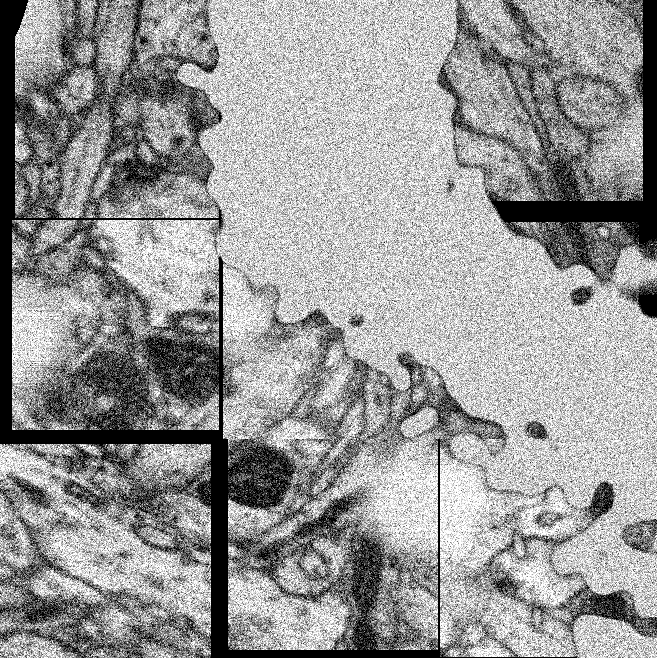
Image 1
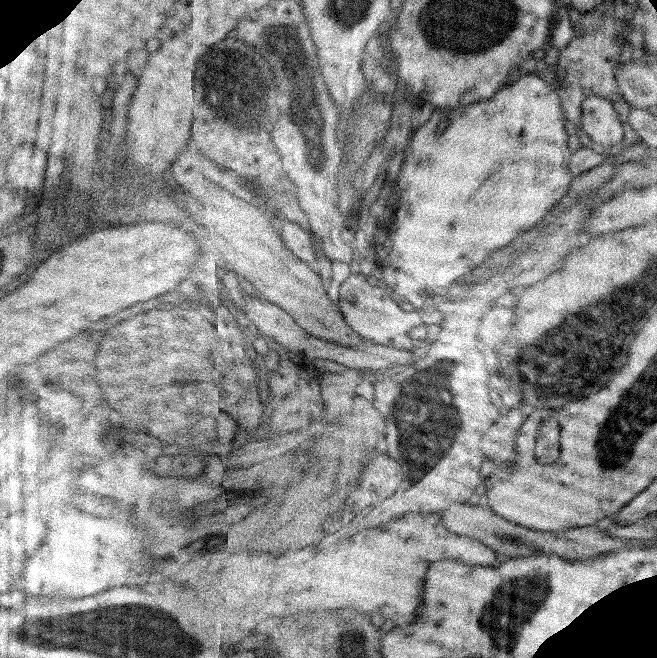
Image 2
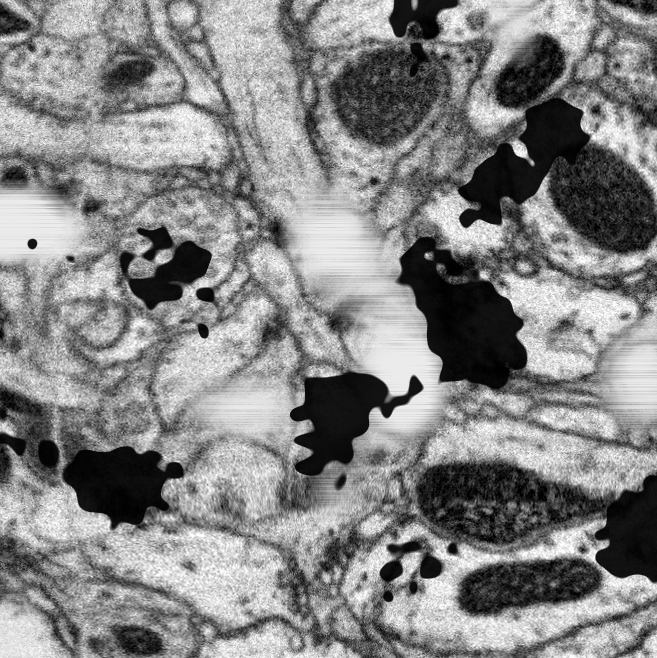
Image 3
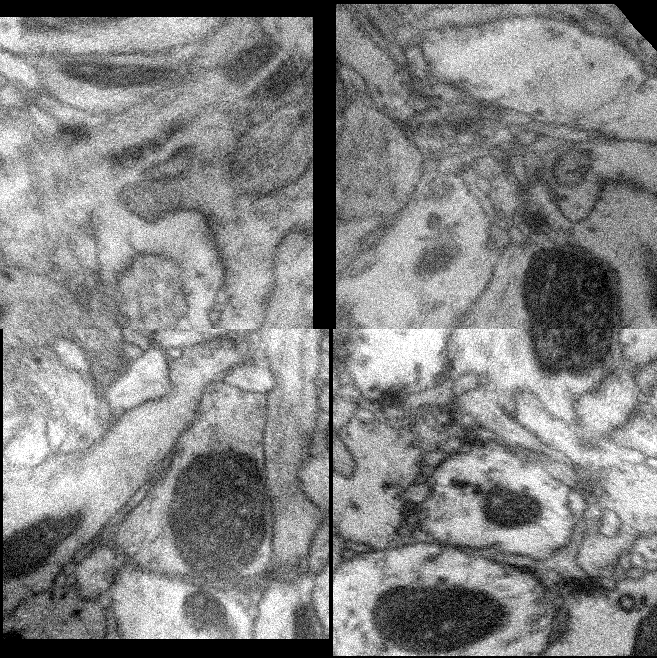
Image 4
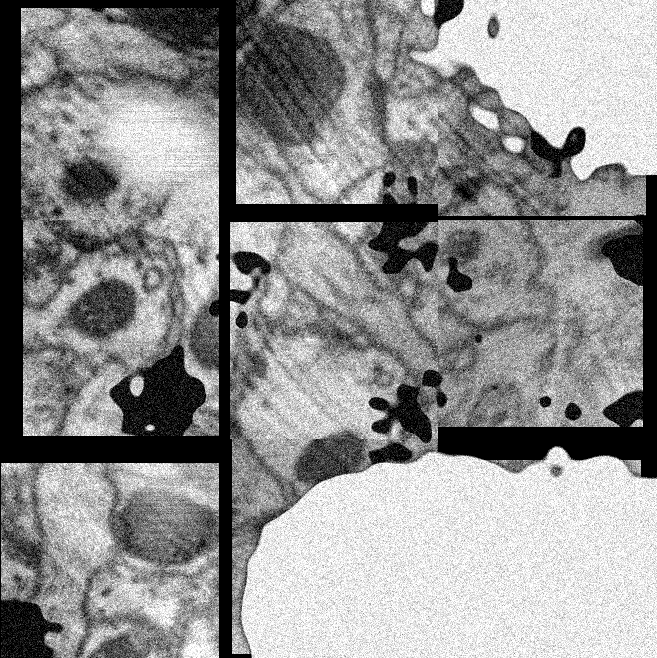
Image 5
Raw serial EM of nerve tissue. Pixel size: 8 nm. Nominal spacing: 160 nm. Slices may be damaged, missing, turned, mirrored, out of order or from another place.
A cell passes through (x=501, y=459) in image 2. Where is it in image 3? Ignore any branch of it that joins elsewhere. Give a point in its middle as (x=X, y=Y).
(x=374, y=526)

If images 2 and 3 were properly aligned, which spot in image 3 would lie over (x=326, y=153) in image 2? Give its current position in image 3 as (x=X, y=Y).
(x=430, y=190)

